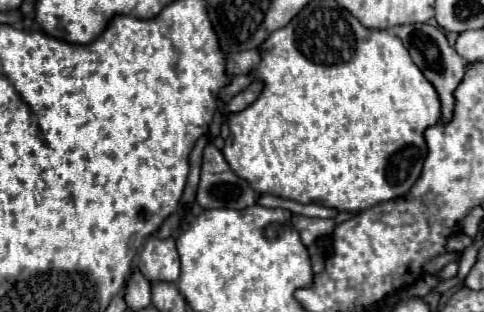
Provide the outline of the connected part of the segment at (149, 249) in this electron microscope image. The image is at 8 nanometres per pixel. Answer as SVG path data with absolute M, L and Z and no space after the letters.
M151 235L137 257L139 271L153 281L175 281L179 277L179 253L175 249L175 237L161 239Z

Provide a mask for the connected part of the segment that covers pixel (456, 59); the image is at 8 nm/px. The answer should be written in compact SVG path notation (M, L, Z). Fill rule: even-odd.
M413 23L413 25L395 25L391 27L391 33L397 35L405 49L411 53L413 63L423 71L425 79L435 87L439 101L441 101L441 121L449 123L453 119L453 109L455 109L455 89L463 81L465 75L465 63L463 57L447 43L447 37L441 27L433 27L427 23Z

